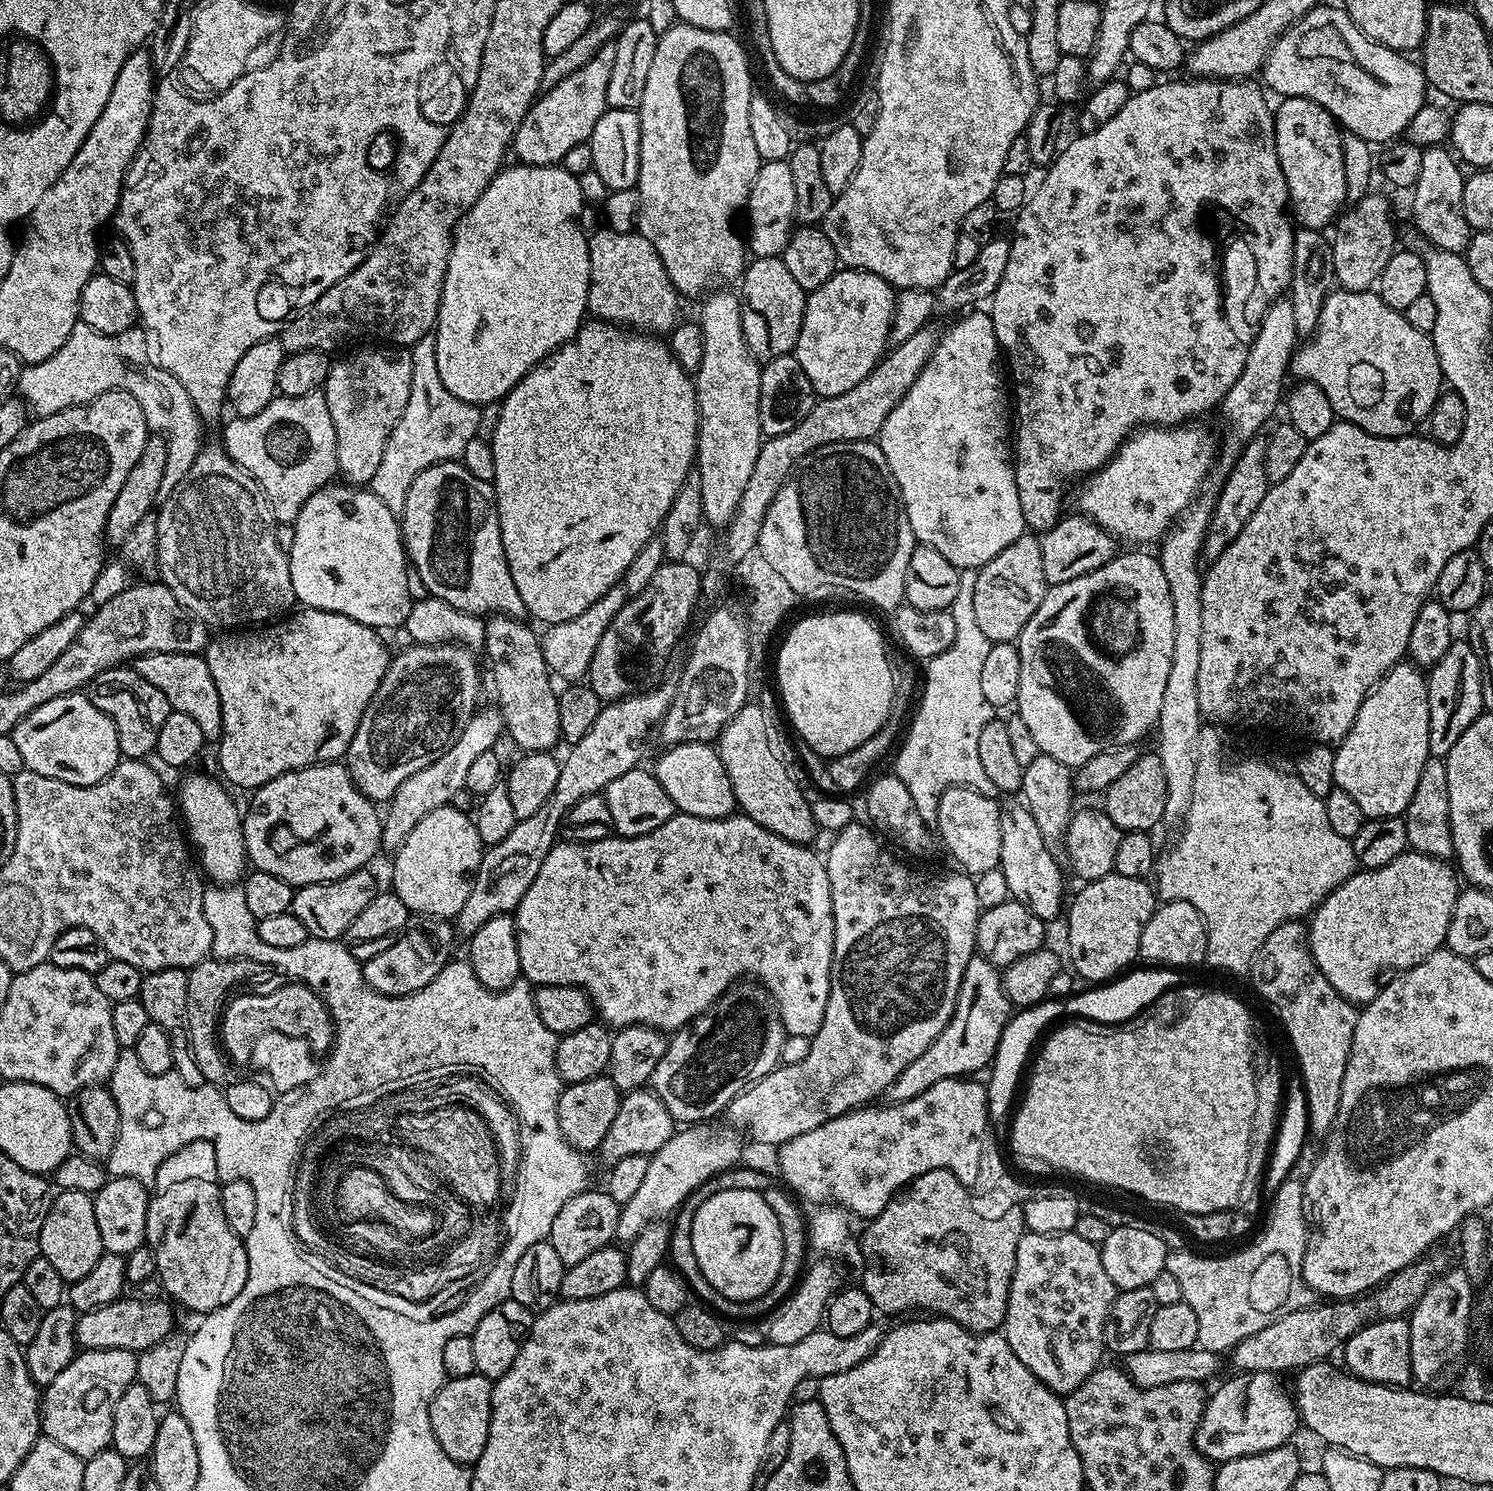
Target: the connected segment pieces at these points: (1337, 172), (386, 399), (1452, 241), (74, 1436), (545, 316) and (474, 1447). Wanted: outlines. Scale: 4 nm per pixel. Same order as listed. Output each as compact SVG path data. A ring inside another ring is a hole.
M1290 97L1279 103L1274 108L1276 149L1286 178L1291 215L1299 227L1327 229L1327 224L1329 227L1341 215L1348 200L1346 166L1342 166L1341 129L1335 117L1318 102Z
M404 346L384 348L360 348L349 356L332 360L332 369L323 386L326 406L330 406L330 422L334 422L336 435L336 466L343 483L353 486L368 486L377 473L387 440L402 418L406 402L410 402L412 385L412 354Z
M1447 147L1425 148L1422 154L1422 171L1418 173L1418 182L1415 188L1411 189L1410 196L1412 220L1416 223L1417 230L1428 239L1427 243L1433 248L1464 254L1470 246L1474 230L1466 222L1462 206L1466 176L1465 173L1460 173L1459 167L1461 168L1461 165L1457 157Z
M80 1350L76 1357L43 1389L40 1426L43 1435L54 1438L66 1450L87 1458L112 1443L112 1411L136 1380L137 1353L130 1350Z
M519 162L513 163L513 168L505 167L503 170L497 172L494 179L492 179L486 186L486 190L478 198L478 202L474 202L474 206L470 206L470 210L465 212L462 219L456 222L456 231L452 234L452 249L450 250L450 258L446 266L446 278L442 286L442 298L440 299L440 309L436 315L436 327L434 335L436 338L436 361L438 362L438 378L442 378L442 386L446 386L446 390L450 390L450 394L454 394L454 398L458 398L462 402L470 402L473 406L485 406L484 404L495 405L497 402L503 401L504 397L508 395L508 391L514 387L518 381L521 380L527 372L532 369L535 364L542 362L548 355L552 353L555 348L561 348L562 345L568 343L577 332L580 331L580 325L585 323L586 313L588 312L588 287L590 286L590 254L588 253L588 236L586 232L580 229L580 211L586 208L584 202L584 195L580 189L580 181L574 175L567 172L562 166L555 164L547 164L546 166L534 166L533 164L521 164Z
M473 1374L466 1378L448 1378L432 1399L430 1406L430 1426L438 1446L446 1450L454 1462L465 1466L475 1465L486 1450L486 1438L490 1434L490 1414L492 1413L492 1385L488 1377Z

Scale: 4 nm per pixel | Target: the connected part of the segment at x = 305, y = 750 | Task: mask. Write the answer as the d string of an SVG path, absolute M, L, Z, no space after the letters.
M305 607L293 611L291 615L279 622L272 622L267 626L248 626L243 630L224 630L213 635L202 655L206 666L210 666L210 676L214 678L214 686L218 686L218 698L222 702L222 734L218 741L221 772L219 775L229 785L237 784L240 788L255 790L287 772L296 772L300 768L308 768L312 764L330 764L339 761L347 753L350 742L358 730L358 722L362 718L366 706L374 698L388 669L390 648L387 643L384 645L380 641L380 636L381 633L377 629L368 628L362 622L354 622L354 618L349 616L343 616L337 612L327 612L321 608Z

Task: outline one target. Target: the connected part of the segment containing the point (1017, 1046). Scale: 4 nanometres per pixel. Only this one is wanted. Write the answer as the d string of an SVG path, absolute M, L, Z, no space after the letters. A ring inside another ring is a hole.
M1045 998L1041 1000L1039 1004L1032 1004L1029 1008L1019 1009L1019 1011L1009 1019L1008 1025L1002 1030L1002 1038L998 1042L996 1057L992 1059L990 1065L992 1077L986 1080L986 1087L988 1089L988 1122L993 1133L1007 1133L1009 1131L1010 1117L1013 1115L1014 1105L1017 1103L1018 1093L1022 1088L1022 1077L1029 1067L1030 1057L1034 1052L1034 1045L1064 1015L1065 1001L1063 999Z

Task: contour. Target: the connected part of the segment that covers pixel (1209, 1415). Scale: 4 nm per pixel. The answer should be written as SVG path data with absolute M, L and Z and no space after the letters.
M1275 1372L1232 1374L1213 1396L1211 1393L1207 1397L1194 1441L1197 1450L1207 1460L1223 1462L1289 1443L1298 1429L1298 1413L1295 1399L1280 1380L1283 1379Z

